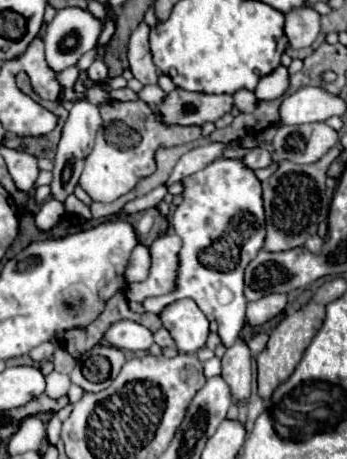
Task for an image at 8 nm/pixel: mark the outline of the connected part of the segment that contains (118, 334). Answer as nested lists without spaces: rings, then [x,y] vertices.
[[[118,321],[114,323],[106,337],[104,337],[106,343],[118,347],[118,349],[124,349],[124,351],[148,351],[148,347],[154,343],[152,341],[152,333],[150,329],[134,323],[134,321]]]

